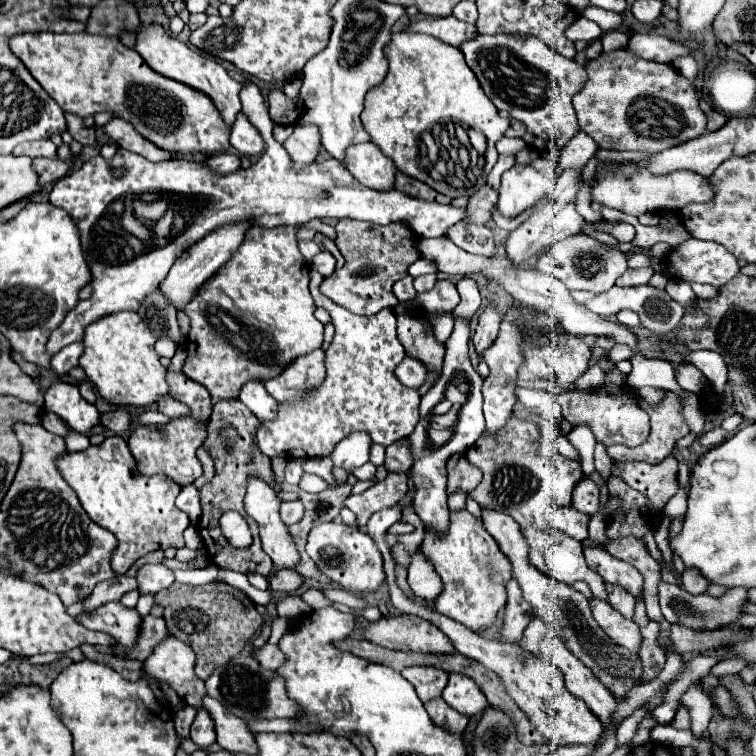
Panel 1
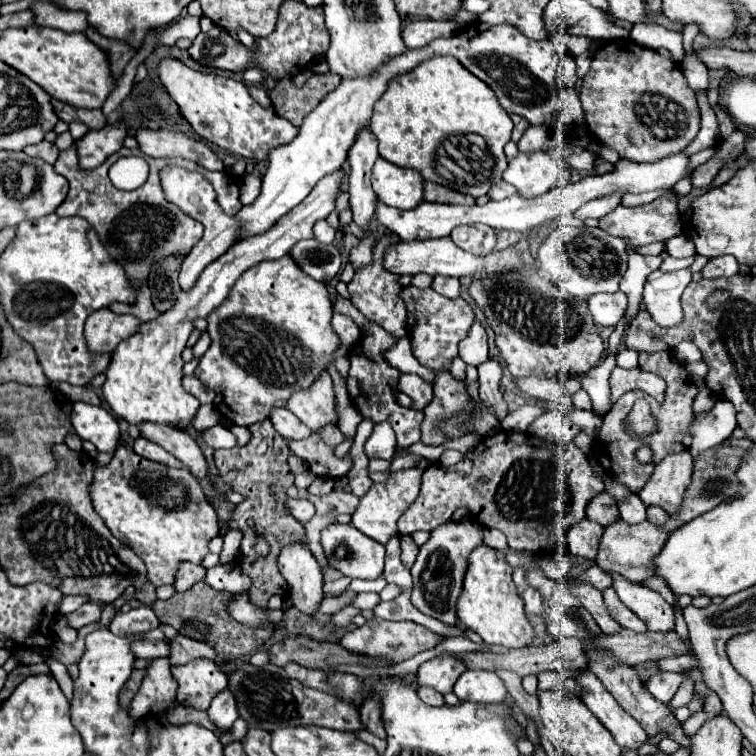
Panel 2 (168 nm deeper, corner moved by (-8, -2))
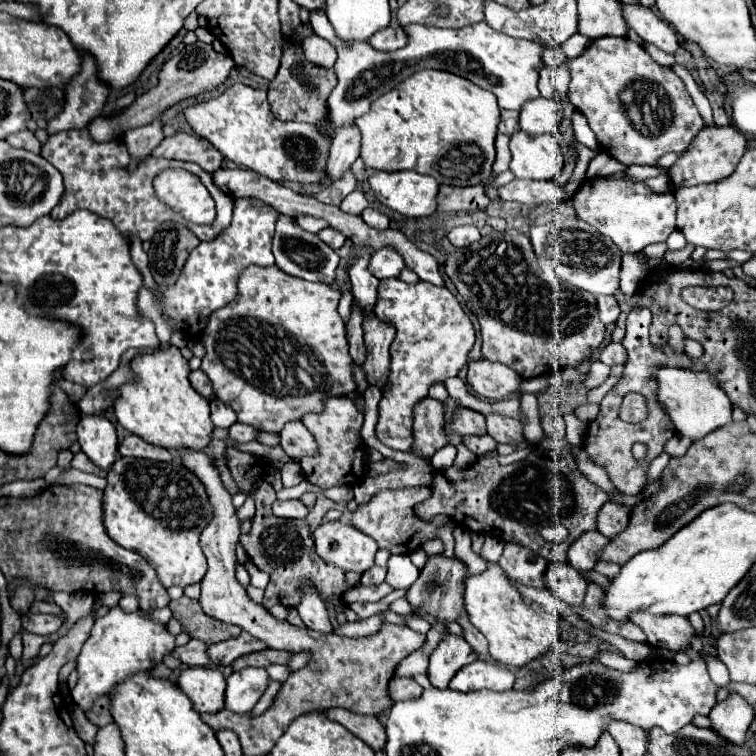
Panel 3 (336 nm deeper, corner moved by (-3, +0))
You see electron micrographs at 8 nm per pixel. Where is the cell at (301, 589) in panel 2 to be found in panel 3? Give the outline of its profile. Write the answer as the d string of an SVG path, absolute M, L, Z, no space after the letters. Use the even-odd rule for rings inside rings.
M304 588L302 602L298 606L298 614L300 614L300 618L304 620L304 624L310 630L324 632L324 634L330 634L332 632L332 624L330 624L330 618L328 618L328 610L326 610L326 606L320 600L320 594L316 590Z

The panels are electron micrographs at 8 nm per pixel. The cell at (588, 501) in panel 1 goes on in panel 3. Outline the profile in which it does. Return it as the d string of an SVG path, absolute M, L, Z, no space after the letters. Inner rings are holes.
M606 502L604 508L598 512L598 530L612 540L618 532L626 528L628 520L630 520L630 508L614 502Z

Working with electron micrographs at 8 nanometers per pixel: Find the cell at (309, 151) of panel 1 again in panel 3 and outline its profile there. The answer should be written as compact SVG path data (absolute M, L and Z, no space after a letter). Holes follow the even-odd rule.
M310 12L310 24L312 24L312 30L320 38L328 40L338 52L338 60L334 64L334 70L338 76L338 86L334 88L334 92L328 98L330 126L320 128L328 136L334 136L334 130L338 126L346 126L346 124L354 122L360 114L364 114L370 108L372 98L376 100L378 96L382 96L388 90L392 90L394 86L398 86L402 80L412 76L414 68L416 68L416 72L434 68L434 70L452 72L456 76L464 74L466 80L474 82L476 86L480 86L484 90L490 90L496 96L498 106L508 108L508 110L520 110L524 102L540 96L536 84L540 78L540 70L544 68L544 64L542 64L544 48L540 48L538 44L534 44L530 40L508 38L506 34L492 30L484 22L464 26L458 30L408 24L408 26L404 26L404 28L408 28L408 44L396 52L376 52L366 42L350 44L350 48L346 48L346 44L342 44L342 40L338 40L332 24L328 22L326 14L322 14L322 12Z

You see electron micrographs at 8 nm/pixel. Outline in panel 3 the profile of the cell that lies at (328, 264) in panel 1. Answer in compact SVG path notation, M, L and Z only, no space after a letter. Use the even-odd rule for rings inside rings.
M288 216L278 218L276 234L272 242L272 254L276 258L276 266L290 276L296 276L308 282L322 282L322 284L332 284L336 280L338 254L328 244L324 244L316 234L302 230L294 218L288 218Z

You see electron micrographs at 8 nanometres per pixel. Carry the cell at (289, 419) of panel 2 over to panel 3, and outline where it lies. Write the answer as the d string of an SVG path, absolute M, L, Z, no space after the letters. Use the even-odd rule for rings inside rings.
M288 422L280 432L280 446L292 460L300 460L304 456L316 456L318 444L314 436L308 432L308 428L300 422Z

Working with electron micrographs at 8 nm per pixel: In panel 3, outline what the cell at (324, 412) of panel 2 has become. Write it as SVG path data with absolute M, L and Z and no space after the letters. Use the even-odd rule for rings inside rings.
M344 396L328 398L322 414L306 414L302 418L302 424L314 434L320 448L318 456L302 458L298 462L304 472L304 478L310 484L316 484L320 488L332 488L332 486L348 486L354 484L354 480L360 480L360 472L364 468L364 448L360 438L362 422L364 422L362 410L358 410L356 404Z

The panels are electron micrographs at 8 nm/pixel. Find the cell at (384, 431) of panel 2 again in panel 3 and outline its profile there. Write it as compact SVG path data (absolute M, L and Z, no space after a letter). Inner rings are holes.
M400 278L382 280L378 286L376 316L396 328L396 338L390 346L390 376L380 400L380 420L376 424L376 436L382 444L412 452L412 410L418 400L428 396L428 388L436 382L444 382L456 376L466 364L466 356L474 346L474 326L468 314L462 310L456 296L446 286L434 286L430 282L406 284Z

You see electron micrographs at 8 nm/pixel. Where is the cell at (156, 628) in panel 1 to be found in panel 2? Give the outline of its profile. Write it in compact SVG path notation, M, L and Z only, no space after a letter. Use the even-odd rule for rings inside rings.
M177 636L173 640L169 640L169 662L171 664L185 664L193 658L215 658L215 652L211 646L207 646L205 642L195 642L187 636Z

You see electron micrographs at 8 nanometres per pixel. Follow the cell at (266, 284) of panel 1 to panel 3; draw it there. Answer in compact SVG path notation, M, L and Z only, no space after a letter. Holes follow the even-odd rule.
M248 266L240 274L236 300L216 310L208 320L202 338L206 356L200 366L212 380L216 398L236 410L238 422L280 432L286 422L300 420L306 412L322 412L328 396L344 396L344 382L352 380L352 358L338 314L340 296L340 290L332 286L294 278L278 266Z

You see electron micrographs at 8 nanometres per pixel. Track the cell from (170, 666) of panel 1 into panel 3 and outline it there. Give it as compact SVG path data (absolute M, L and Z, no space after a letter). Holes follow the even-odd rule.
M188 668L182 670L178 686L194 702L194 708L202 712L224 710L226 680L218 668Z

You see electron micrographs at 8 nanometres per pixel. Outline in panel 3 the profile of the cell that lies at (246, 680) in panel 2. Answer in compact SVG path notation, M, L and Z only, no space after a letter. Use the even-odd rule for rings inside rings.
M342 708L326 710L326 716L334 722L340 722L342 726L346 726L352 734L356 734L360 740L364 740L372 750L376 750L376 752L384 750L386 732L384 732L384 724L376 716L354 714L354 712L342 710Z

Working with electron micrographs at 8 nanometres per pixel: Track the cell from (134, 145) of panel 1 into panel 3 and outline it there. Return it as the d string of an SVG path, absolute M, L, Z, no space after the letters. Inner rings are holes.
M176 132L172 138L164 138L158 148L152 152L154 156L174 158L184 162L196 162L206 172L216 172L222 166L222 154L210 146L208 140L196 134Z

